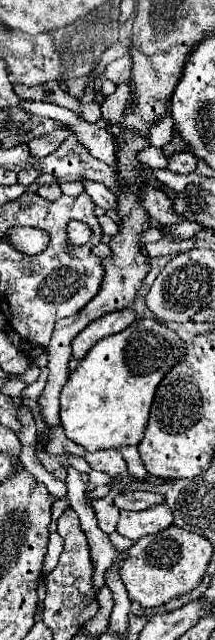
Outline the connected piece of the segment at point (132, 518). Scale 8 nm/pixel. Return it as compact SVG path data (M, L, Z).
M161 502L141 512L121 512L117 532L135 542L141 536L157 534L159 530L165 530L171 524L173 524L173 512L171 508L167 508L165 502Z

